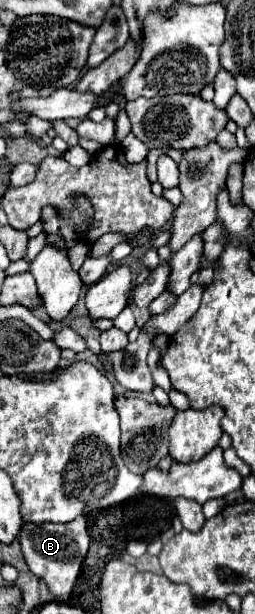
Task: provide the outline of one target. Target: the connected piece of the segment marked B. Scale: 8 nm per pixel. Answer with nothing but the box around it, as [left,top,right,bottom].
[19,515,91,597]

